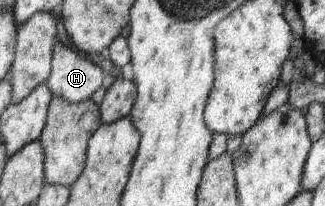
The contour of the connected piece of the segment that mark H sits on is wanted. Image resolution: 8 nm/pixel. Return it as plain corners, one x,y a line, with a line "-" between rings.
59,41
54,43
52,52
52,70
48,81
53,94
76,104
90,99
102,86
106,72
100,66

